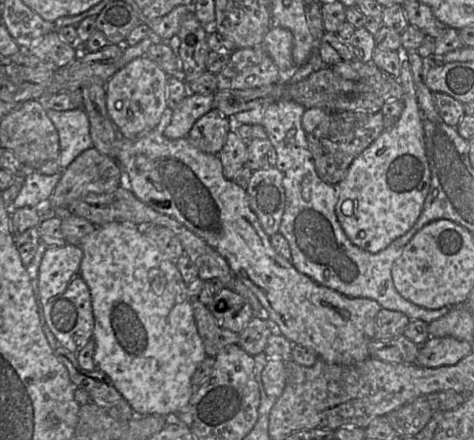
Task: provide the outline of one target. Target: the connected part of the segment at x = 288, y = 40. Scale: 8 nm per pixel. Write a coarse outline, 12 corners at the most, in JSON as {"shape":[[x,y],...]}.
{"shape":[[271,26],[261,45],[287,83],[298,68],[292,32]]}

